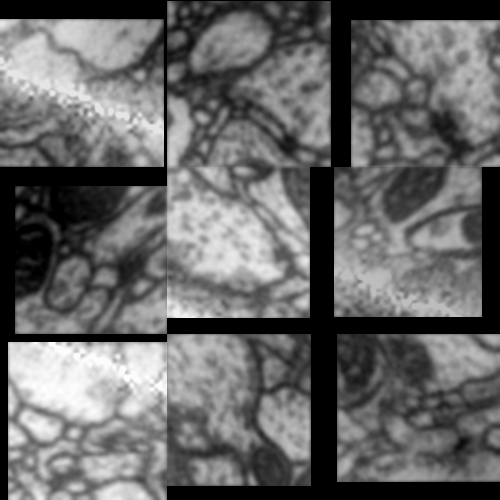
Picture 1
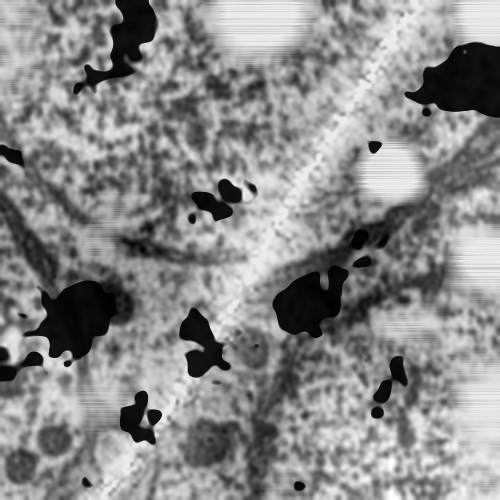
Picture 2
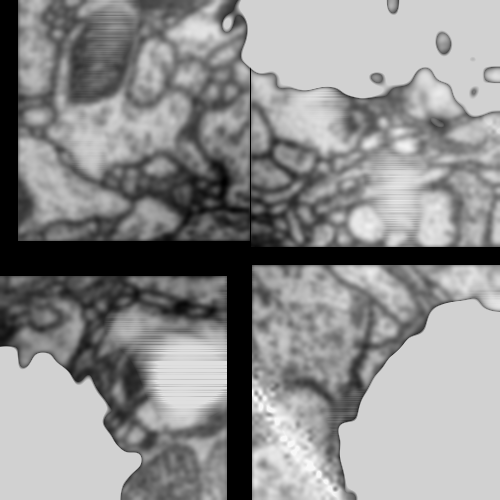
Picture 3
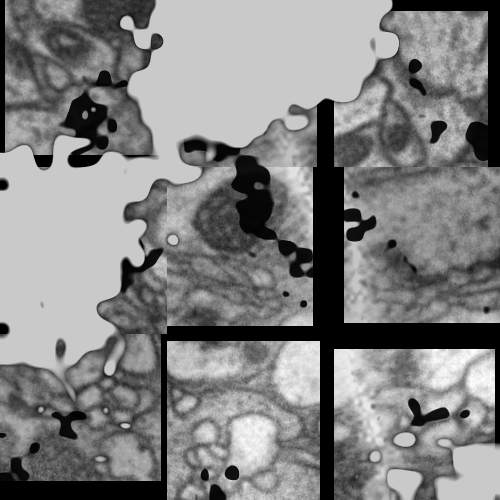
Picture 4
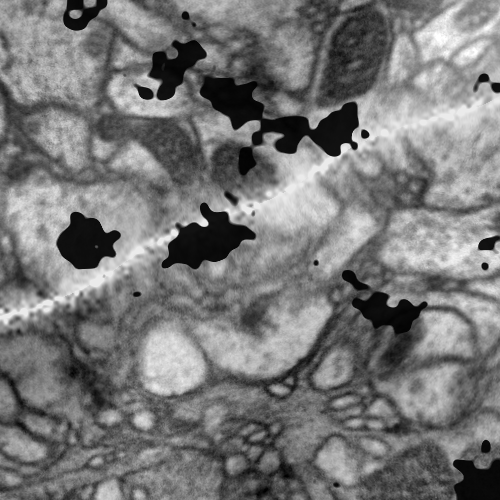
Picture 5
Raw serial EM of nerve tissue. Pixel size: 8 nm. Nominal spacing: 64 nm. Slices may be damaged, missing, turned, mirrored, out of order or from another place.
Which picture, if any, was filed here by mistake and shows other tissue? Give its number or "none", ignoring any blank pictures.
2

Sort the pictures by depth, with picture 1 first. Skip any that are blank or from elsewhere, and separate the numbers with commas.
1, 3, 5, 4

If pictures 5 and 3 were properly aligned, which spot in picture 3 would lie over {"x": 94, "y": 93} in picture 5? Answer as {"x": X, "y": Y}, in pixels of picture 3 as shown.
{"x": 348, "y": 371}

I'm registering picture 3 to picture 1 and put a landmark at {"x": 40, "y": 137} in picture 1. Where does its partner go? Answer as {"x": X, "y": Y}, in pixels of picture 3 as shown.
{"x": 458, "y": 173}

